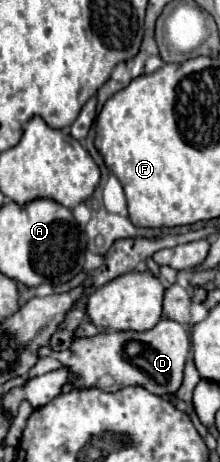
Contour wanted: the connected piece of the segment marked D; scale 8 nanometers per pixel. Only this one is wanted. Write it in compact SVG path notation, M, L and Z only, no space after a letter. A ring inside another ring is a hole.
M160 320L152 330L146 332L102 332L94 338L78 338L76 342L70 344L70 348L56 352L56 358L70 368L70 378L68 382L74 384L74 388L100 388L100 390L108 390L108 392L116 392L120 388L126 386L142 386L152 394L164 396L168 392L176 392L182 386L182 376L184 376L184 366L188 360L188 352L190 352L190 338L184 326L180 326L174 320ZM128 342L138 342L140 348L132 354L126 356L126 344Z

